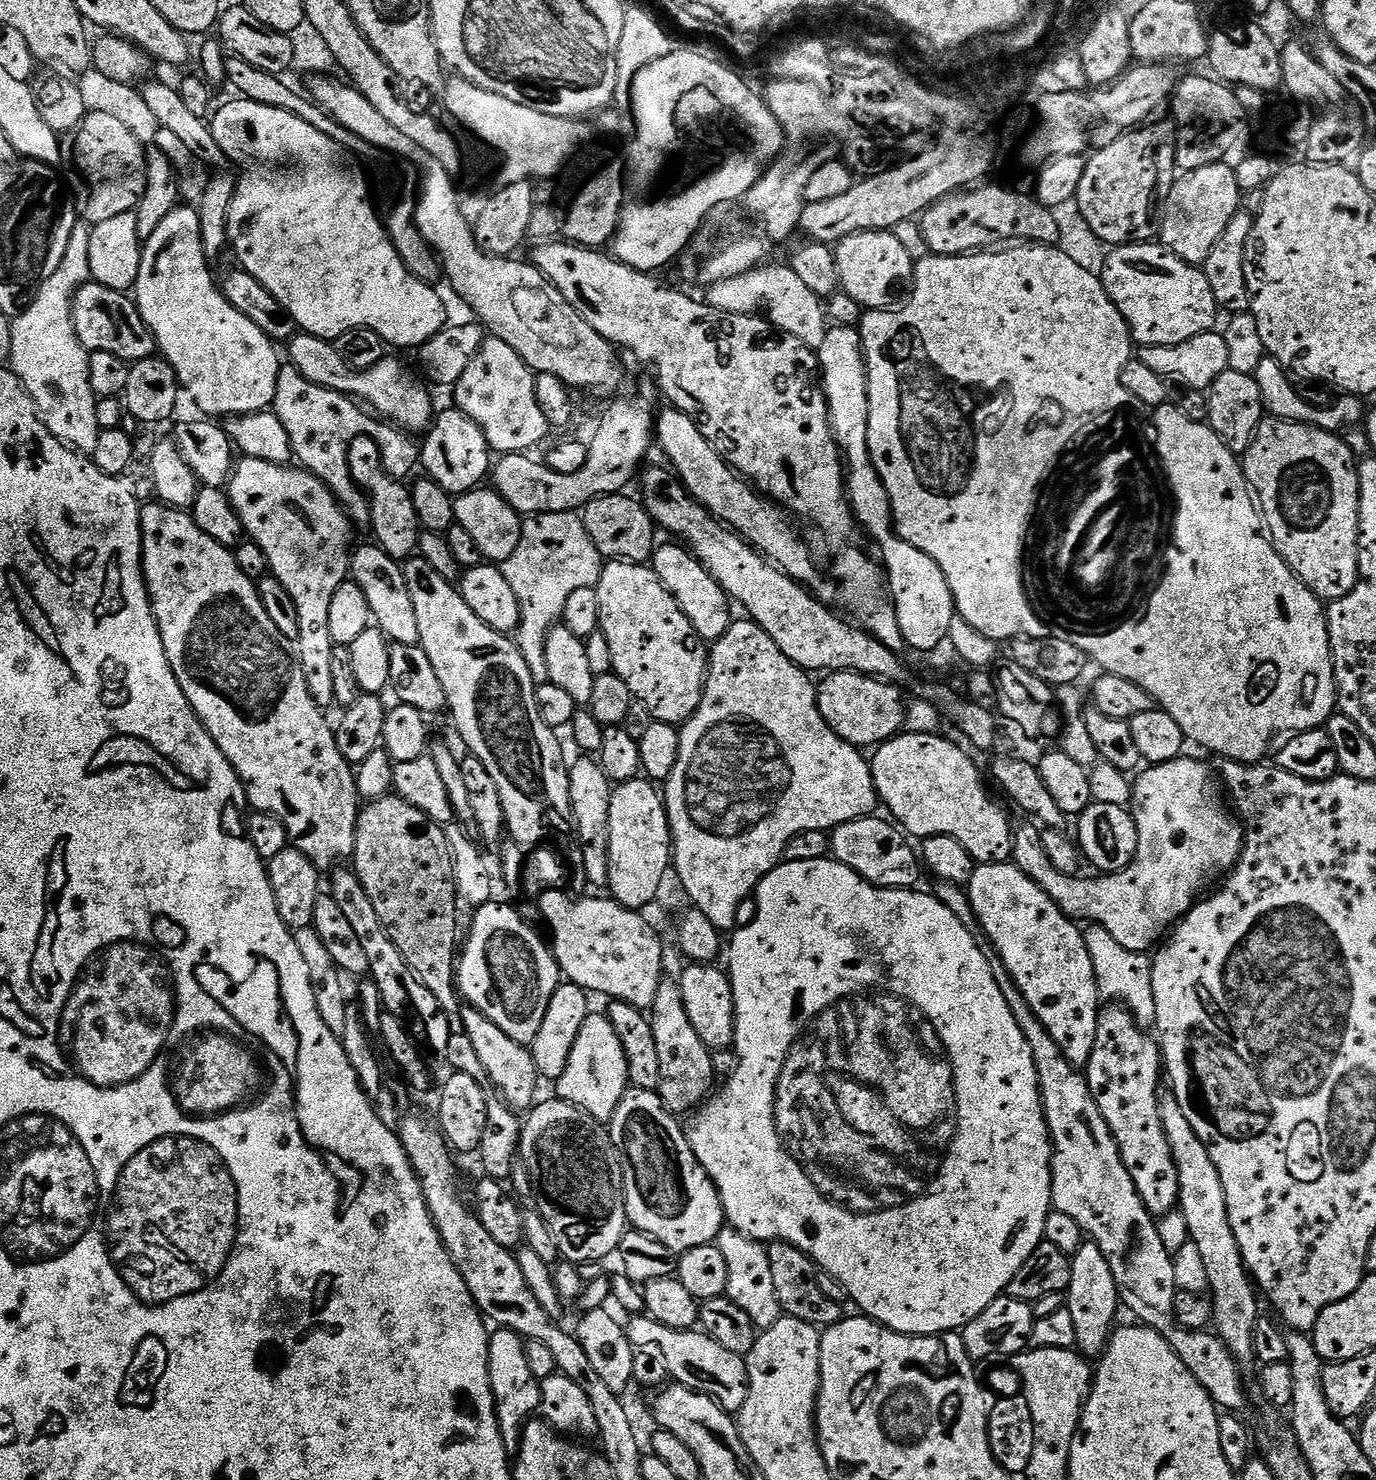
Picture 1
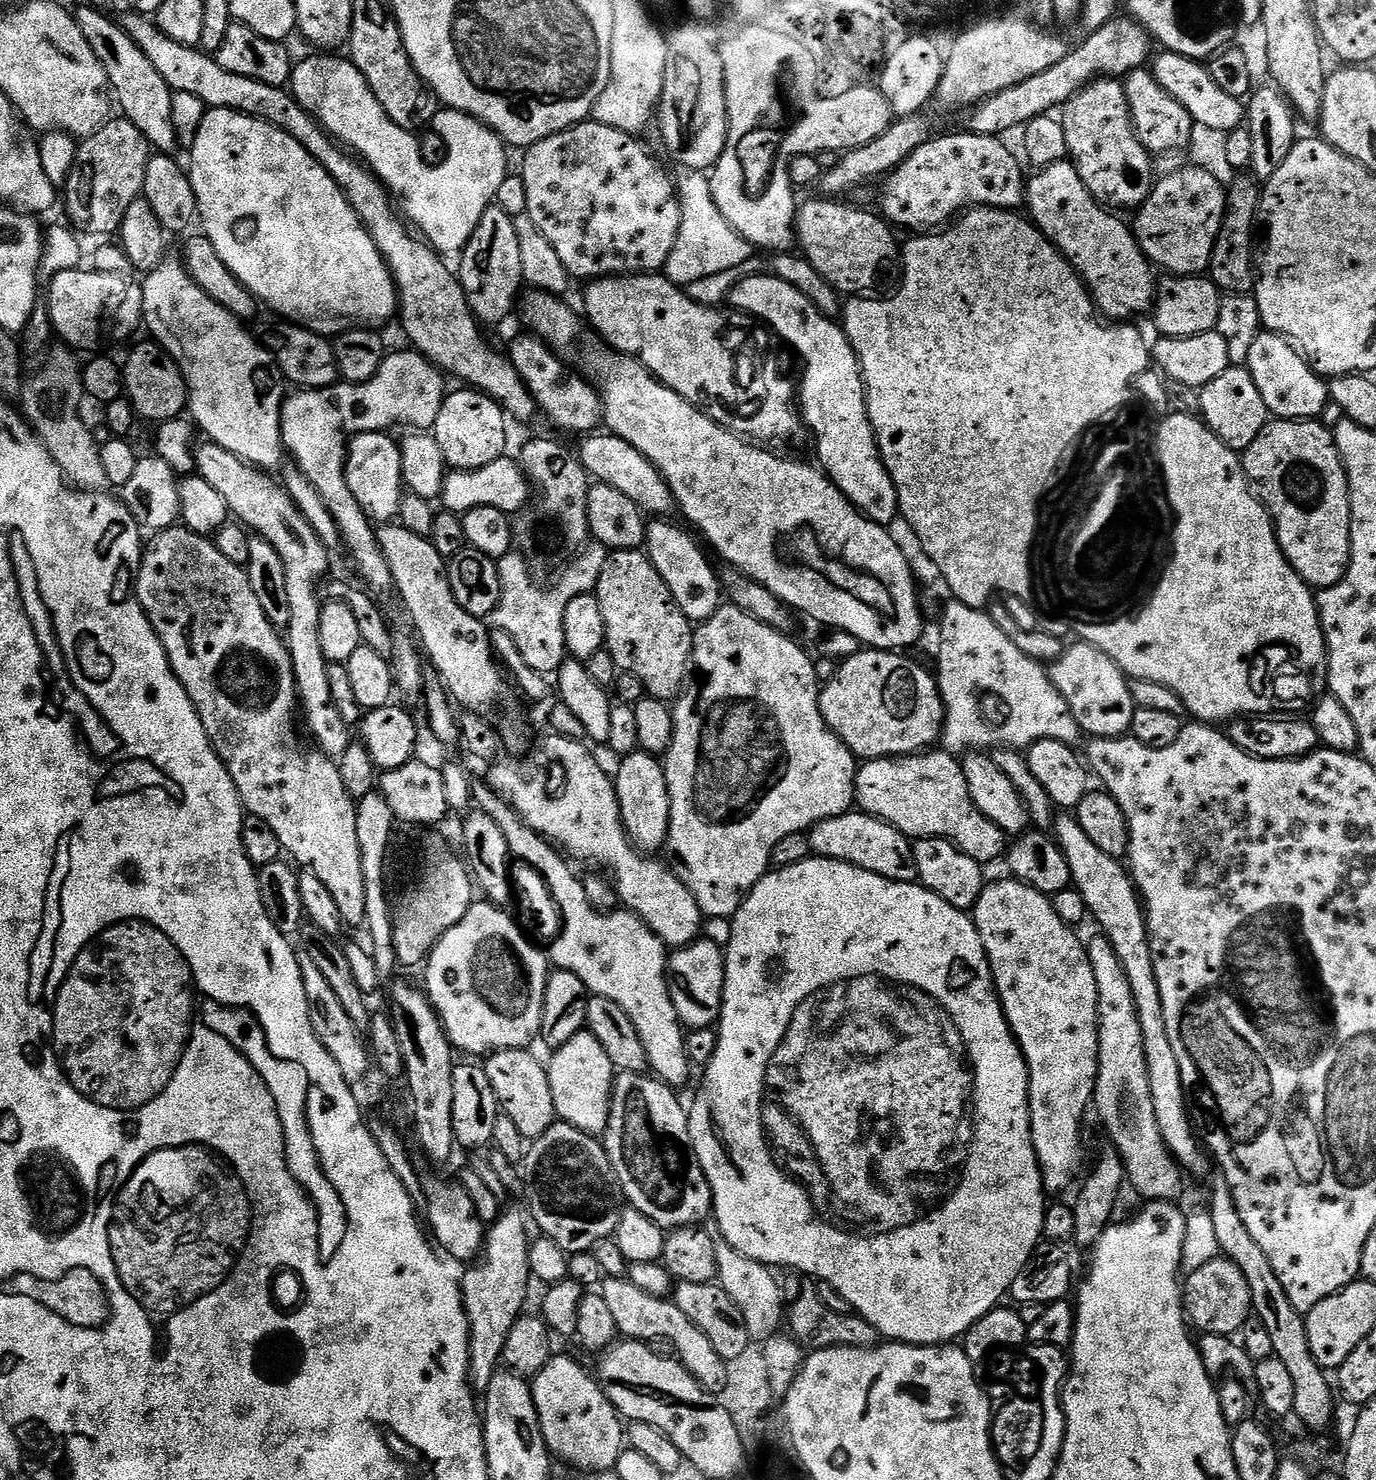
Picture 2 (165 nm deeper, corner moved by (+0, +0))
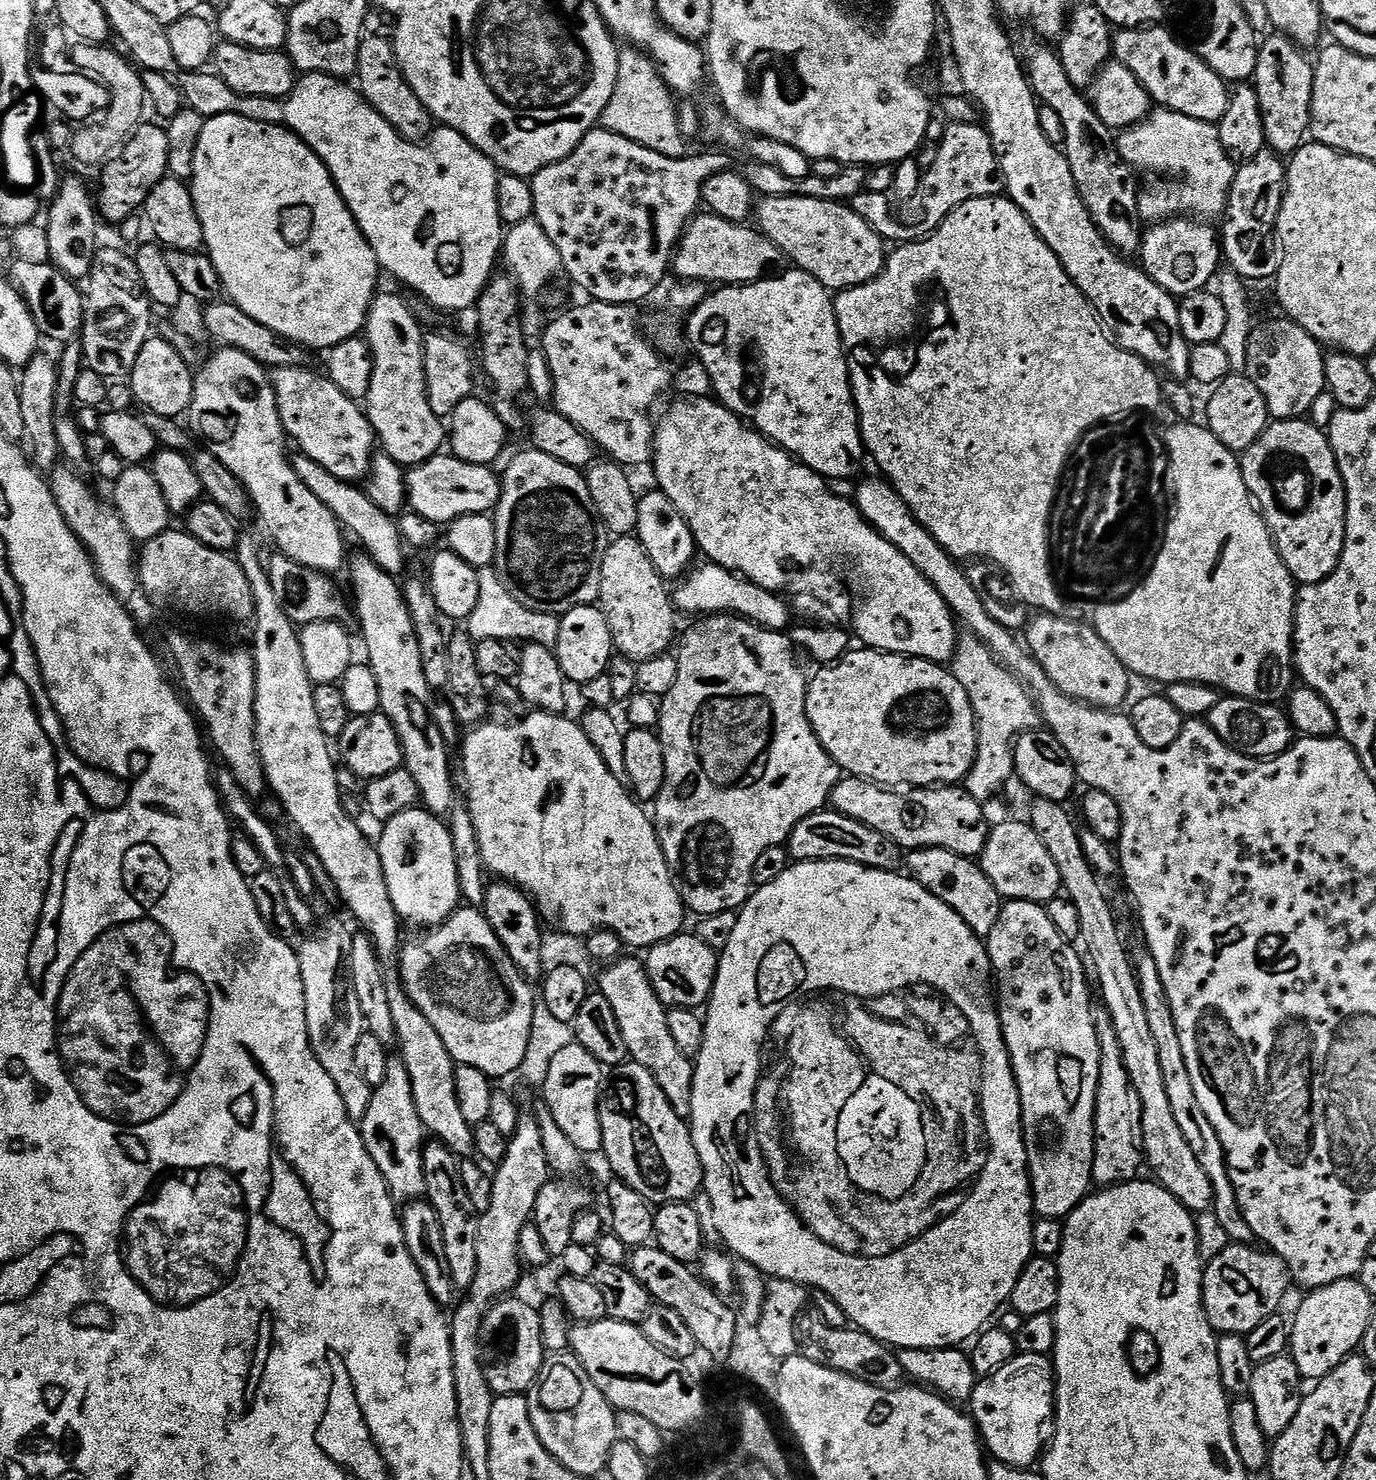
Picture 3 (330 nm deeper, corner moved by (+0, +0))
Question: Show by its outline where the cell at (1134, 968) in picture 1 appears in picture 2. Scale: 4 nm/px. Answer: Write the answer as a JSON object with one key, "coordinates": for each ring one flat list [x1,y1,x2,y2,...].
{"coordinates":[[1102,934,1087,941,1090,970,1094,970,1094,982,1098,986,1098,1074,1092,1095,1094,1112,1100,1115,1108,1131,1111,1145,1124,1163,1127,1183,1145,1201,1179,1201,1184,1192,1182,1169,1168,1152,1158,1124,1154,1118,1154,1104,1146,1074,1146,1050,1142,1050,1142,1025,1138,1022,1138,1010,1134,1006,1134,994,1130,990,1130,978,1114,954,1114,946]]}

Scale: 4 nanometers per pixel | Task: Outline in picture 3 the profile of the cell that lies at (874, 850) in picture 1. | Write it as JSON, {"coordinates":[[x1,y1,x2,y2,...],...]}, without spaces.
{"coordinates":[[821,810,802,818,802,822,798,822,798,826,794,826,794,830,788,835,786,847,789,857,796,862,849,860,883,872,897,871,902,864,900,845,894,843,890,838,886,838,886,834,878,834,878,830,874,830,862,822,854,822,854,818,846,818,841,812,831,810]]}

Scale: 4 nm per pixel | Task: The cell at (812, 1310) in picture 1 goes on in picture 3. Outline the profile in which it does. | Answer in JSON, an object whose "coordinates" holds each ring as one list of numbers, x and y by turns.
{"coordinates":[[803,1314,797,1318,799,1355,810,1358,810,1362,818,1362,818,1366,826,1366,830,1370,838,1370,842,1374,858,1378,870,1386,893,1389,905,1379,904,1368,899,1364,897,1353,889,1345,875,1340,858,1327,835,1328,818,1314,811,1315]]}

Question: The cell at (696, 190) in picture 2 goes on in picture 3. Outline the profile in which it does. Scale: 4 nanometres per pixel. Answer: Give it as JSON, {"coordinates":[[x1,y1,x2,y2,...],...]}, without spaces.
{"coordinates":[[625,47,619,56,618,82,614,94,601,116,601,127,622,135,658,154,667,157,687,155,686,138,680,129,678,106,674,94,666,86,656,65,647,53,635,47]]}

